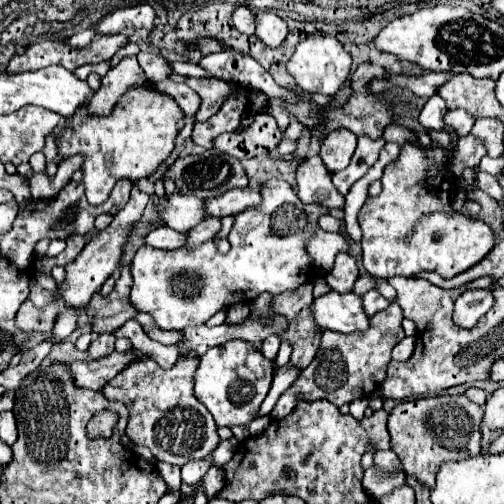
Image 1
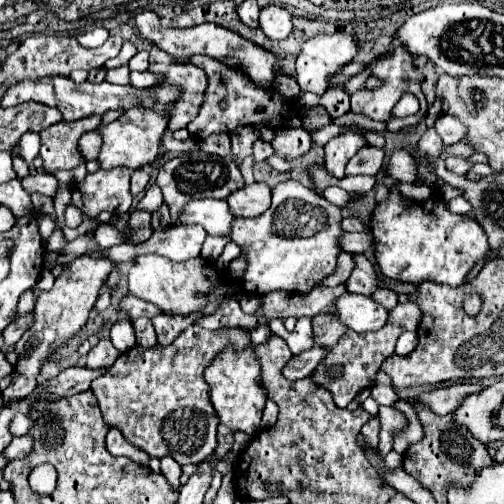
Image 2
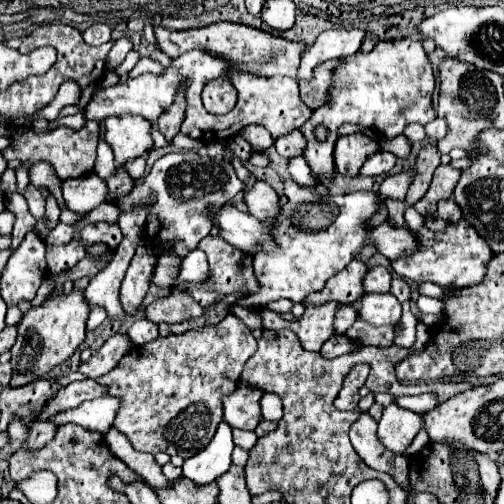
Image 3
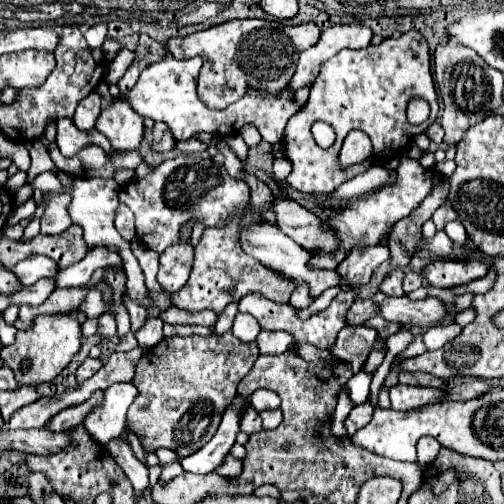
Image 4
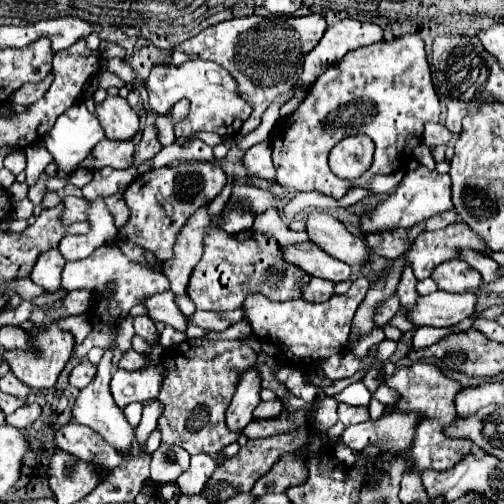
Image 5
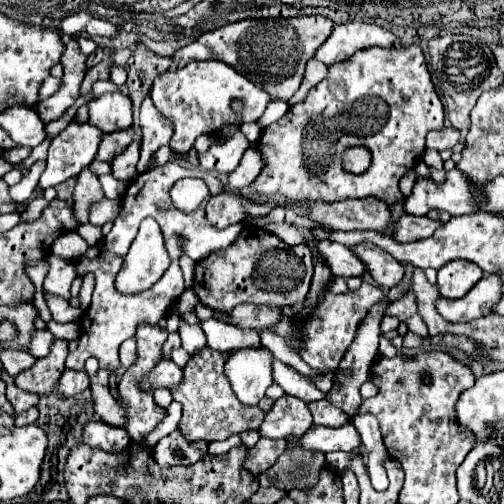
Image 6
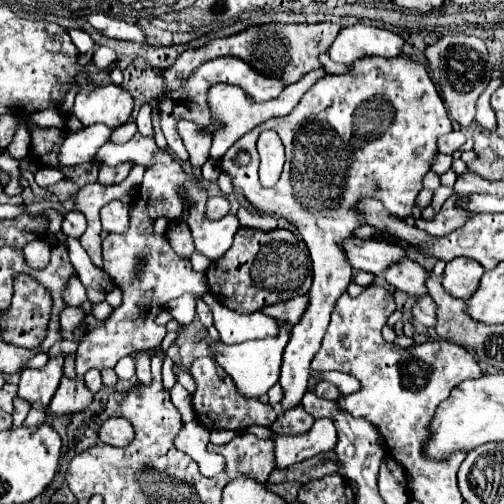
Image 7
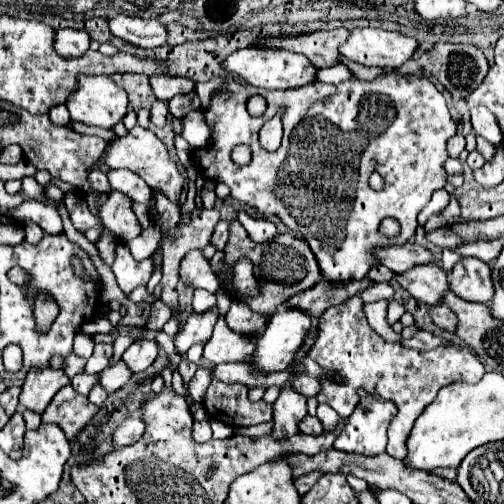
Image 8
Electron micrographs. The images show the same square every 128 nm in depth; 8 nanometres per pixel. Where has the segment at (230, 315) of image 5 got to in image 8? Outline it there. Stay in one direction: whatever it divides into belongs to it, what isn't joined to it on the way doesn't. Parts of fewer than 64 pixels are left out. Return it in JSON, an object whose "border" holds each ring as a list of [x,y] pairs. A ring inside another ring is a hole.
{"border":[[[368,278],[364,280],[354,280],[348,284],[328,284],[324,280],[320,280],[316,286],[308,288],[308,292],[300,292],[296,296],[292,296],[292,300],[288,300],[288,304],[284,304],[284,308],[300,308],[302,312],[308,312],[308,316],[318,318],[326,308],[344,302],[346,298],[358,294],[360,290],[372,286],[372,282]]]}

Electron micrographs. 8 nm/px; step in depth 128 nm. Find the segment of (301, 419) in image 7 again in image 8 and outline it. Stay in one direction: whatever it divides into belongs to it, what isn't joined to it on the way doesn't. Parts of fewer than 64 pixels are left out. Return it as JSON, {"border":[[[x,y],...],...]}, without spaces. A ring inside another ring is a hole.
{"border":[[[304,416],[304,420],[300,420],[300,434],[312,434],[312,436],[318,436],[322,434],[322,424],[316,416]]]}

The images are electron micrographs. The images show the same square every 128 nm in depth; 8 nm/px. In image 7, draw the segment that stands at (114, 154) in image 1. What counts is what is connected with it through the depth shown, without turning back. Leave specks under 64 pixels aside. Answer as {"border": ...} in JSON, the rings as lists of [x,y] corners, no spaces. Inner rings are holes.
{"border":[[[102,86],[96,90],[80,90],[74,102],[74,116],[84,124],[106,124],[118,128],[128,122],[134,108],[132,96],[122,86]]]}

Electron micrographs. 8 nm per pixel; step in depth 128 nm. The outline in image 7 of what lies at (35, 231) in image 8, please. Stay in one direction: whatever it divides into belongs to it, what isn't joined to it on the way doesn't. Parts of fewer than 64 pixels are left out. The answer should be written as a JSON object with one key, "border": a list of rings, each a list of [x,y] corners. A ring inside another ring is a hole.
{"border":[[[46,240],[28,242],[22,252],[24,252],[26,264],[32,270],[40,270],[40,268],[46,268],[48,266],[48,260],[50,260],[50,244]]]}

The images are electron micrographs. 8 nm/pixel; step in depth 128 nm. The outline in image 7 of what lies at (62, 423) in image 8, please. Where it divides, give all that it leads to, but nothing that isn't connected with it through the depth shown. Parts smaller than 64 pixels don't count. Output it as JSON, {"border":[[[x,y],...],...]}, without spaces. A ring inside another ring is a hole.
{"border":[[[62,376],[60,386],[48,406],[48,414],[74,414],[84,410],[92,402],[92,392],[82,378]]]}

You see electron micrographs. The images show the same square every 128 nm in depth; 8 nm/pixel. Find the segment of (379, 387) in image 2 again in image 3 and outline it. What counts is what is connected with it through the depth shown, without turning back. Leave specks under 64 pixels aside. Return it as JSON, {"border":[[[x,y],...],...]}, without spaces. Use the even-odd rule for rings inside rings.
{"border":[[[422,394],[422,396],[398,396],[398,398],[394,400],[394,404],[422,414],[422,412],[428,412],[428,410],[432,410],[432,408],[436,406],[436,398],[434,398],[432,394]]]}

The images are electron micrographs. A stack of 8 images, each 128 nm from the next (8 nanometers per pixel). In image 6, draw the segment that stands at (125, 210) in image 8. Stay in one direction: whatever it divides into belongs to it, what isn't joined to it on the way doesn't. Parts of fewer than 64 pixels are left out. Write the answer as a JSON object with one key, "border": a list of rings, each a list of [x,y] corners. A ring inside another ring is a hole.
{"border":[[[102,198],[100,202],[94,202],[90,206],[90,224],[96,224],[96,226],[102,226],[104,222],[108,220],[114,220],[116,216],[120,214],[120,202],[118,200],[108,200],[108,198]]]}

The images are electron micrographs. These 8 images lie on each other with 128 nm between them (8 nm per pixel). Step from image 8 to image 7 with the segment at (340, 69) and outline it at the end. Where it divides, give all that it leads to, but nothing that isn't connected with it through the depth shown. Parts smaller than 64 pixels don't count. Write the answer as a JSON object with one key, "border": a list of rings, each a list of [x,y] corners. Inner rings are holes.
{"border":[[[314,70],[314,72],[308,72],[302,80],[298,80],[296,84],[292,86],[286,86],[284,92],[274,98],[274,100],[268,100],[264,104],[256,104],[254,100],[246,100],[246,96],[242,94],[240,88],[236,86],[230,86],[230,84],[216,84],[210,88],[208,92],[208,102],[210,102],[210,108],[212,108],[212,120],[214,124],[222,124],[220,130],[214,132],[214,142],[212,142],[212,150],[210,150],[210,156],[214,158],[220,158],[224,156],[224,152],[238,140],[238,136],[244,136],[246,132],[250,132],[254,126],[266,122],[268,118],[274,118],[274,116],[286,116],[294,110],[294,106],[300,102],[300,98],[304,96],[304,92],[316,82],[320,80],[324,74],[324,70]]]}

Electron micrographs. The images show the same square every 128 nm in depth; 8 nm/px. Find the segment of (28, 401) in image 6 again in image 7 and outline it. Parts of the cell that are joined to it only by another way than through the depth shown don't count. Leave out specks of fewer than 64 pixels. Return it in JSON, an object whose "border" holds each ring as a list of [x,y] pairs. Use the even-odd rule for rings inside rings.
{"border":[[[16,396],[16,400],[14,400],[14,428],[16,426],[22,426],[22,422],[24,422],[24,418],[26,418],[26,414],[30,412],[30,404],[26,402],[26,400],[20,400],[18,396]]]}

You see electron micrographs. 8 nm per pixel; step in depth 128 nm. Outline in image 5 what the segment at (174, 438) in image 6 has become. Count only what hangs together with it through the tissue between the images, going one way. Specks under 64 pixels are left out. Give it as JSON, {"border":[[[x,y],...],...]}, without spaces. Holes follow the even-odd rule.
{"border":[[[160,444],[152,454],[152,482],[164,484],[176,480],[184,470],[188,470],[190,454],[176,444]]]}

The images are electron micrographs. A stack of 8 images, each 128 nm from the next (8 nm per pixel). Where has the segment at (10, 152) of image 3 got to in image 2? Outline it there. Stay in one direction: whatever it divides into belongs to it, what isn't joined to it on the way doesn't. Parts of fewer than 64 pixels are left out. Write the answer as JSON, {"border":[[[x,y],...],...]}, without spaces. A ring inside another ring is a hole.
{"border":[[[88,116],[76,122],[62,120],[40,132],[40,156],[44,160],[44,170],[48,174],[54,174],[56,170],[72,170],[78,164],[84,164],[78,150],[78,138],[84,132],[96,130],[100,120],[102,116]]]}

